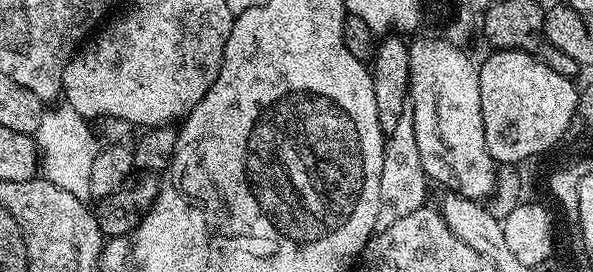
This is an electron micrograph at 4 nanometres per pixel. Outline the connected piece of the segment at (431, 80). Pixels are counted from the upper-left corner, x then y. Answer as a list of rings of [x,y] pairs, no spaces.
[[[436,36],[413,39],[408,46],[408,94],[418,154],[422,154],[429,181],[437,180],[445,184],[447,191],[483,201],[484,196],[491,197],[497,191],[497,167],[490,150],[484,148],[482,110],[478,107],[478,64],[460,52],[459,43]]]

